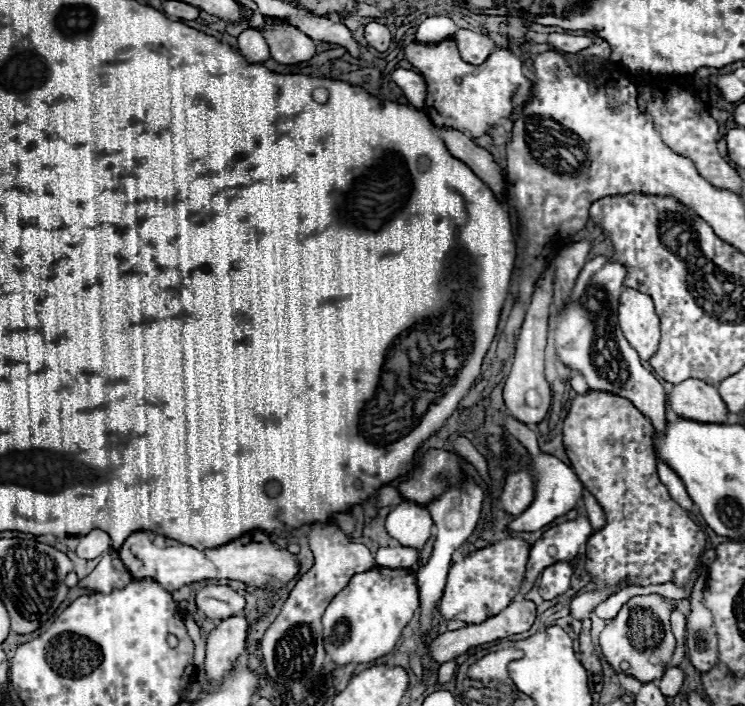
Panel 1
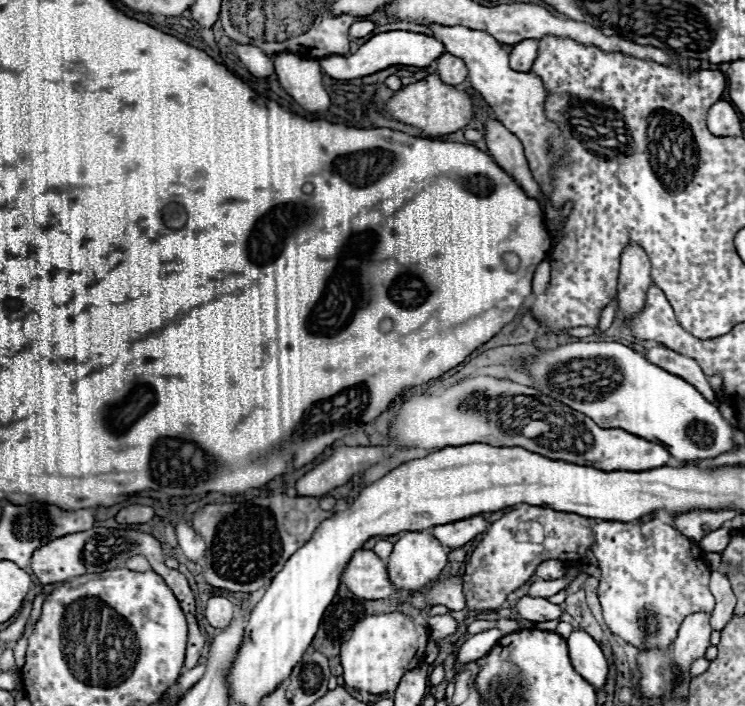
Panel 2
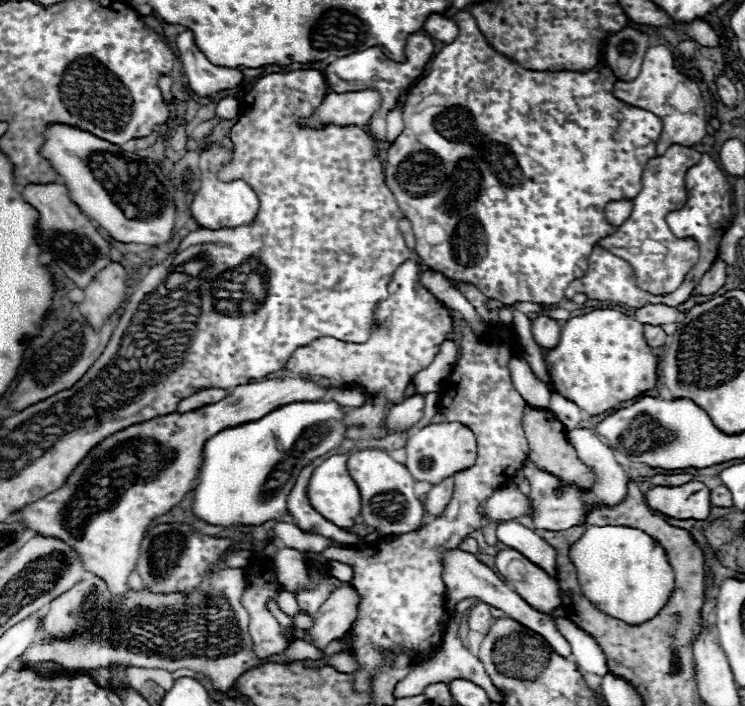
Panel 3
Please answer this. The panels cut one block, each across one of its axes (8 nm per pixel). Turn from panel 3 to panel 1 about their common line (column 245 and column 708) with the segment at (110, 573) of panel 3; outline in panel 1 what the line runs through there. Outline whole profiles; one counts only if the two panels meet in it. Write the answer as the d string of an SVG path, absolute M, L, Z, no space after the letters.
M688 378L674 386L668 400L678 418L696 422L726 422L728 410L718 396L718 390L698 378Z

